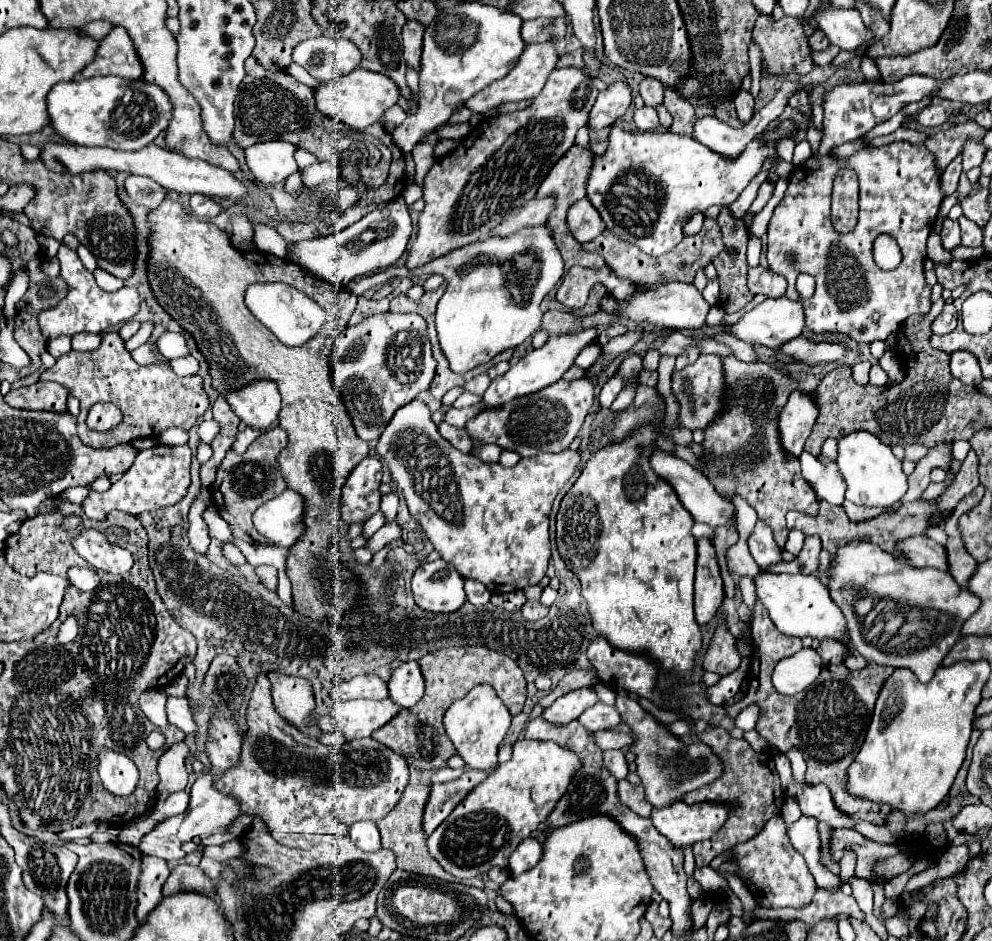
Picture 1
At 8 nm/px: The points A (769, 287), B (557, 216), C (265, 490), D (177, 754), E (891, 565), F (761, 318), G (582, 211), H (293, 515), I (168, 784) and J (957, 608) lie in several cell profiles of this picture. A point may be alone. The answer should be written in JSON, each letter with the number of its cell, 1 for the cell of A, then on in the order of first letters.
{"A":1,"B":2,"C":3,"D":4,"E":5,"F":6,"G":7,"H":8,"I":4,"J":5}

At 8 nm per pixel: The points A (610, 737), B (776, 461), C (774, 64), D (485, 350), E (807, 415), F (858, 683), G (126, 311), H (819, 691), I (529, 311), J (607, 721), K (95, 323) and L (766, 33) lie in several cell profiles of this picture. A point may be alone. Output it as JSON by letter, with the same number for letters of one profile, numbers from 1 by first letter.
{"A":1,"B":2,"C":3,"D":4,"E":5,"F":6,"G":7,"H":6,"I":4,"J":8,"K":7,"L":3}

